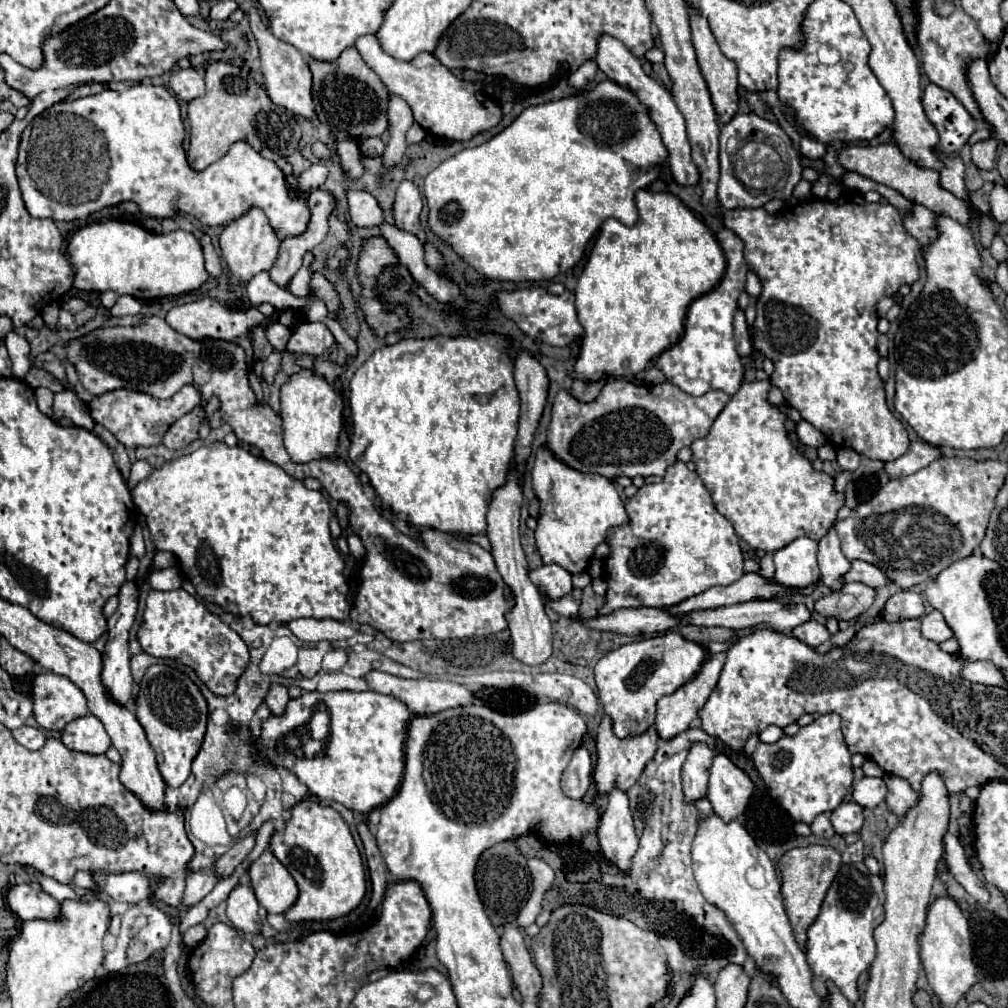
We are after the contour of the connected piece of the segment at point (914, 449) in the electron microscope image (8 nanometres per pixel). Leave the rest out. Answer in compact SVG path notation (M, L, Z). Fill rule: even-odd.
M912 443L908 453L898 457L896 461L890 461L886 463L886 469L888 469L888 475L890 479L892 477L906 477L910 475L910 471L918 471L922 467L926 467L928 463L932 463L936 457L940 457L940 451L934 449L932 445L928 443Z

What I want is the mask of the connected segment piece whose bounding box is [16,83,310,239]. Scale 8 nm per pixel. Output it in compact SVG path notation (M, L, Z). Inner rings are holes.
M138 83L122 93L104 89L98 95L52 105L42 115L34 117L34 121L24 129L20 141L16 175L28 213L40 219L76 221L76 219L86 219L90 213L96 213L104 207L112 207L122 201L132 201L138 205L138 209L144 215L156 219L158 217L172 219L178 213L188 213L204 225L226 227L232 221L236 221L240 215L244 215L248 209L258 207L266 213L270 225L274 227L280 239L296 237L306 231L310 221L310 209L306 197L304 195L292 197L288 193L286 175L274 161L264 159L246 141L236 141L220 161L212 163L204 171L194 171L186 161L186 153L180 141L180 127L184 127L184 123L176 99L170 95L168 89L156 85Z

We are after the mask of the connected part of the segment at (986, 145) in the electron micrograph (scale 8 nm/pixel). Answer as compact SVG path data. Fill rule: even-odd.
M994 139L990 141L980 141L976 145L972 145L972 161L978 169L990 171L996 165L996 151L998 151L998 143Z

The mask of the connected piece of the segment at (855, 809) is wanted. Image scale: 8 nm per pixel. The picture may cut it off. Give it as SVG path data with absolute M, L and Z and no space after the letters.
M842 801L832 813L830 813L830 821L836 829L836 833L844 835L844 833L858 833L862 829L862 807L854 801Z

